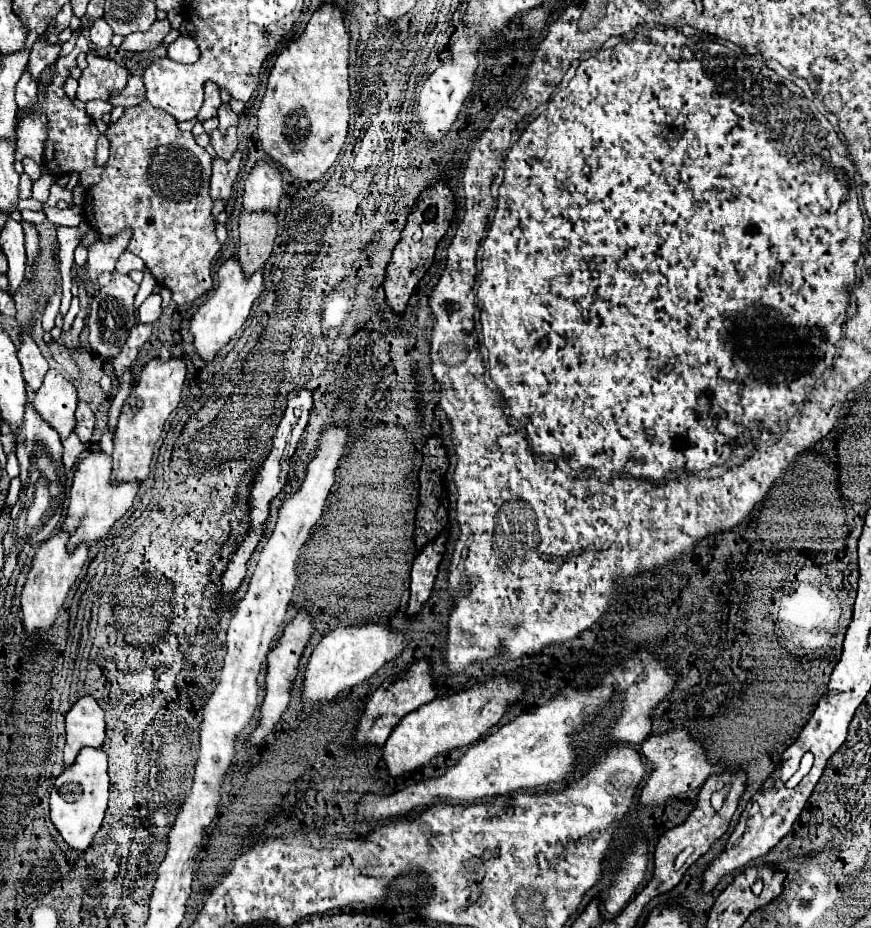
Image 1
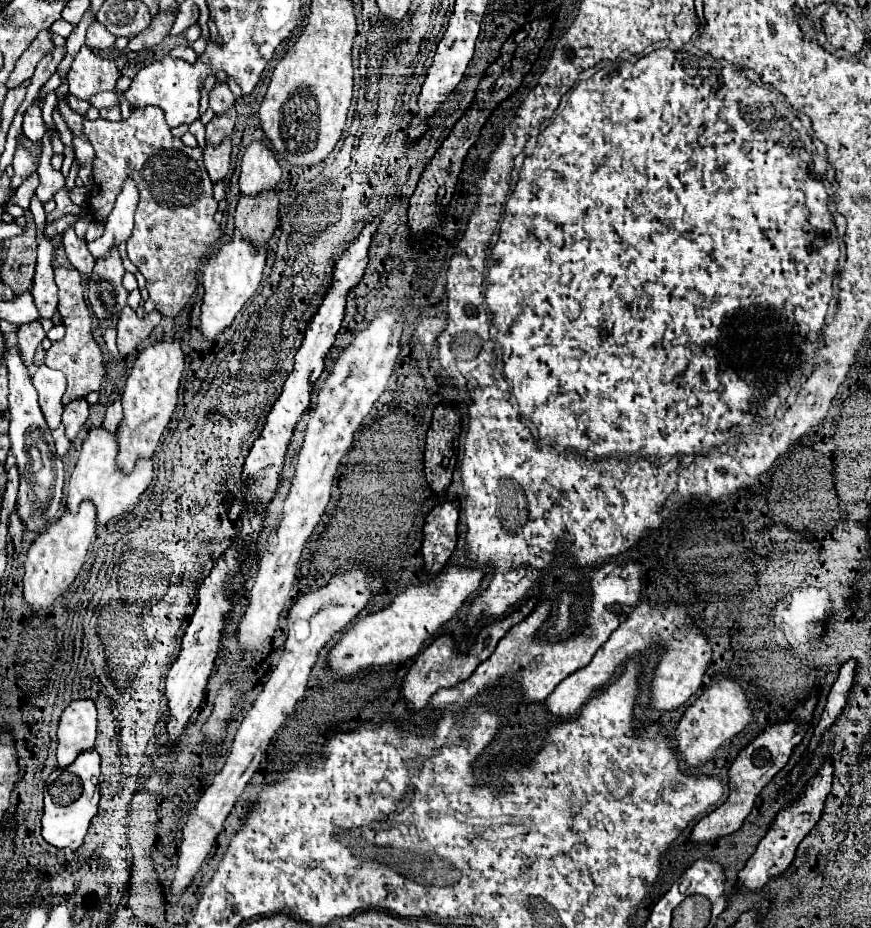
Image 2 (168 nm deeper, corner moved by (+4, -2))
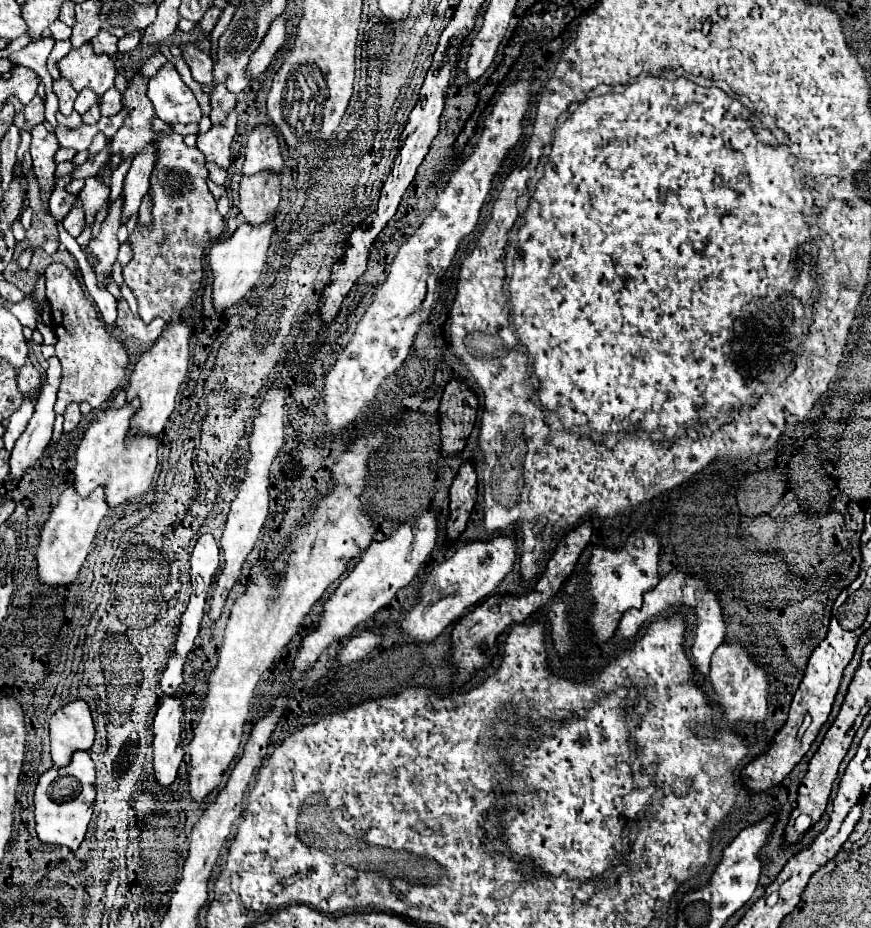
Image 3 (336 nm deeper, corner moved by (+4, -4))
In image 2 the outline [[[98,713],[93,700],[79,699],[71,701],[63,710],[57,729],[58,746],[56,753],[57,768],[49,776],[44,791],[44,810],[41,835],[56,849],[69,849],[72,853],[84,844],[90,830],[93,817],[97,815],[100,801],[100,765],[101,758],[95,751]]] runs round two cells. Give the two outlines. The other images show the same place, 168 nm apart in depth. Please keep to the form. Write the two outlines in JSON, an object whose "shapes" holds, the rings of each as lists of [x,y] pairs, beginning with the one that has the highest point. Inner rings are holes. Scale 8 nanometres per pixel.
{"shapes":[[[[93,700],[71,701],[58,723],[57,767],[67,768],[78,754],[94,750],[97,729],[98,713]]],[[[87,750],[78,754],[67,768],[55,768],[49,776],[44,791],[44,810],[41,835],[56,849],[69,849],[72,853],[84,844],[93,817],[97,815],[100,801],[99,753]]]]}

